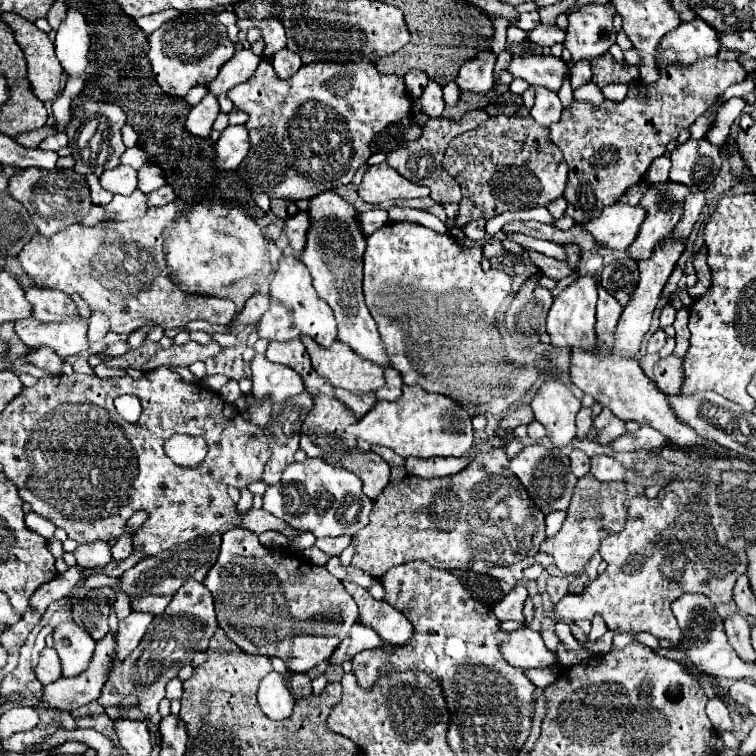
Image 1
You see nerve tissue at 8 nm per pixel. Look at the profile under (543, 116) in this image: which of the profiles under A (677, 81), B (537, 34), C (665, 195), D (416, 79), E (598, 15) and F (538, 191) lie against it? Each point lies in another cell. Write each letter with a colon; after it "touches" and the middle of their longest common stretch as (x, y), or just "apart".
A: touches (558, 119)
B: apart
C: apart
D: apart
E: apart
F: touches (539, 122)

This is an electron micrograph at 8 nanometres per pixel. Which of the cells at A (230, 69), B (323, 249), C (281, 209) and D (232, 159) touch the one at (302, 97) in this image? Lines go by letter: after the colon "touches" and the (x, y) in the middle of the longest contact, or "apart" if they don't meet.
A: touches (247, 80)
B: touches (322, 192)
C: touches (284, 198)
D: touches (250, 146)

